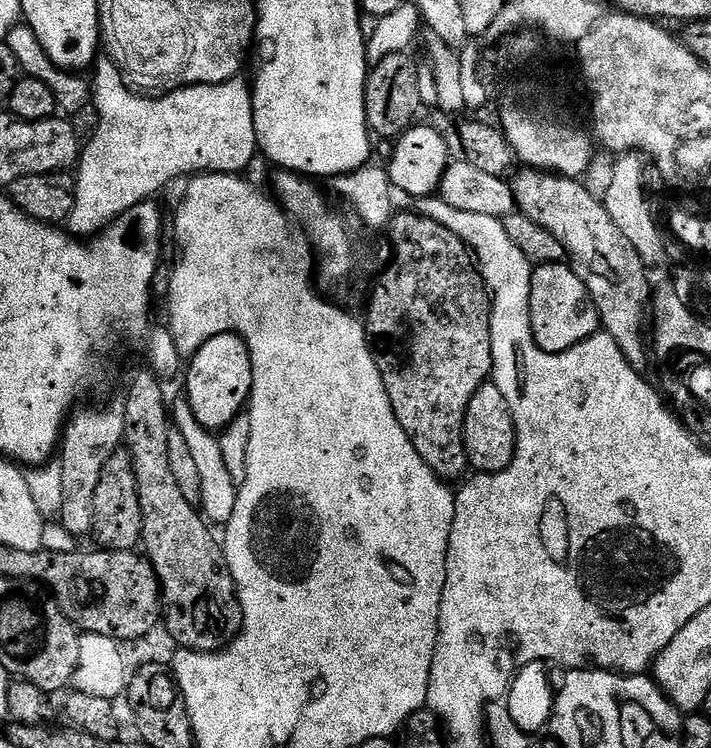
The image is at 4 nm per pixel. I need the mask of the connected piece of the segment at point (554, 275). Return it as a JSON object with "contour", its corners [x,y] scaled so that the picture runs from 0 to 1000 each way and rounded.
{"contour":[[[793,350],[765,353],[759,364],[750,366],[750,377],[759,380],[765,369],[772,369],[776,380],[768,381],[767,385],[751,386],[744,393],[743,401],[740,396],[740,409],[745,416],[745,449],[754,455],[757,463],[765,471],[786,473],[821,459],[821,447],[840,448],[847,439],[844,421],[819,373],[813,372]]]}

